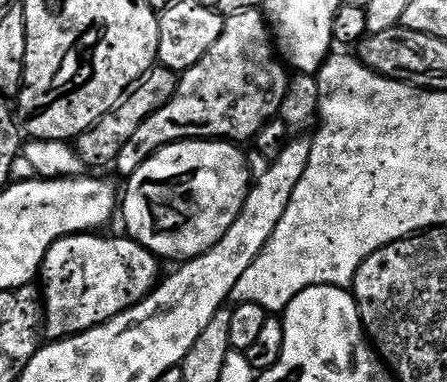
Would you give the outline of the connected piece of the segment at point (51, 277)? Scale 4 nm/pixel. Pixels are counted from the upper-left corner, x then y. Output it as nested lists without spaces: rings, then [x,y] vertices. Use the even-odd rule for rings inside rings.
[[[85,232],[62,238],[51,246],[44,258],[41,270],[41,282],[43,281],[41,296],[45,333],[48,338],[75,337],[79,333],[89,331],[94,325],[105,325],[127,309],[139,305],[159,284],[161,280],[160,258],[150,253],[144,245],[127,235],[122,235],[123,237],[99,236],[103,235]]]

